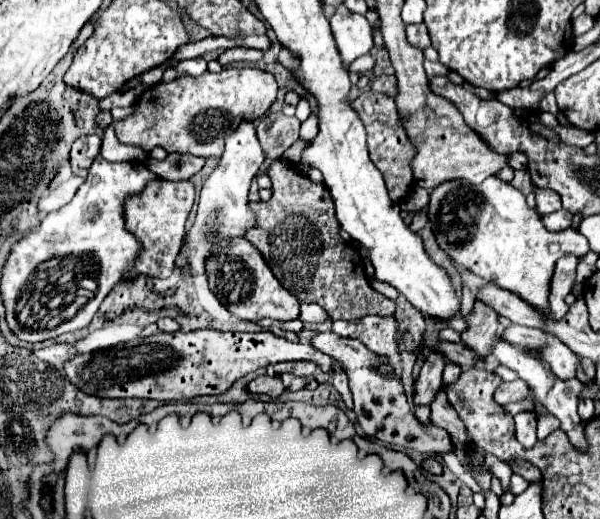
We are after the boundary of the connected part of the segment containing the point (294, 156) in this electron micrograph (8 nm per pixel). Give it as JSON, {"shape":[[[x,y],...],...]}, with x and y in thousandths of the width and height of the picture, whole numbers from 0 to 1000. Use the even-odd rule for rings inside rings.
{"shape":[[[497,268],[483,287],[477,287],[477,295],[470,299],[473,303],[473,310],[480,310],[480,314],[503,314],[503,287],[510,287],[510,279],[517,279],[517,272],[503,272],[503,268]]]}

